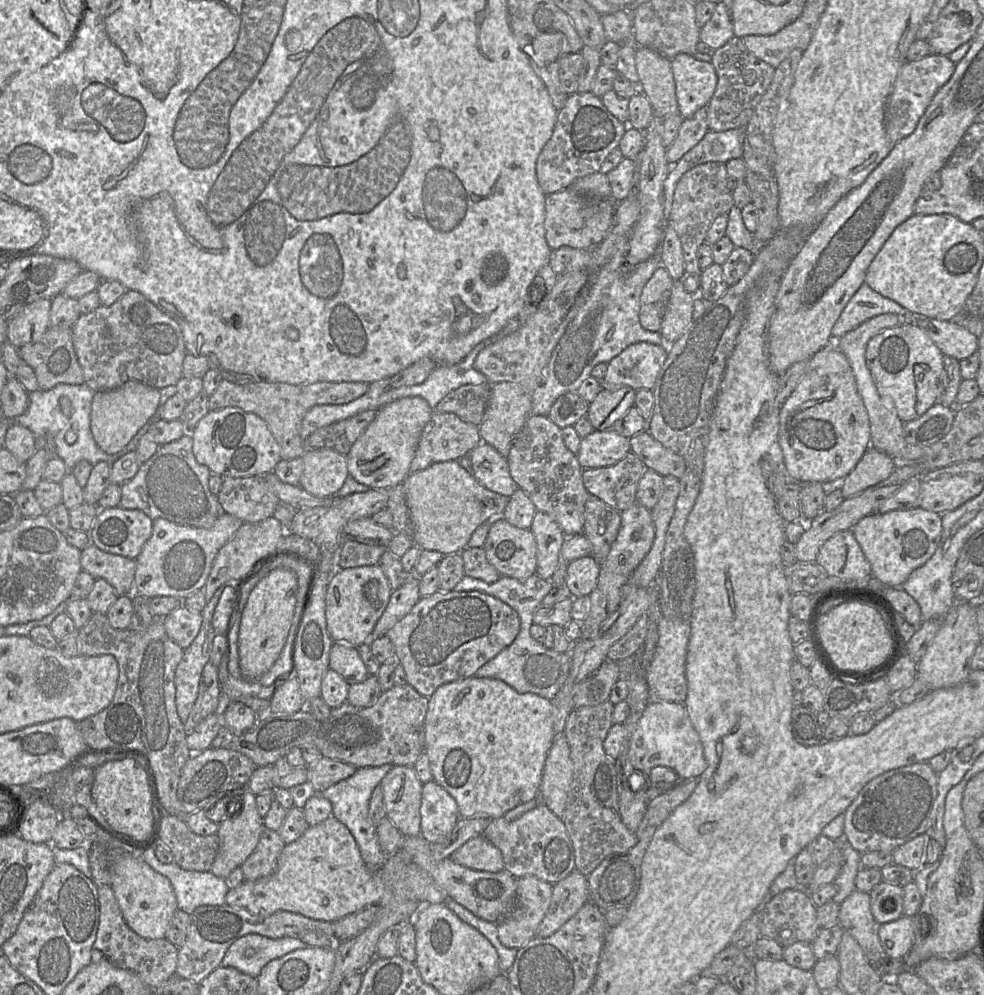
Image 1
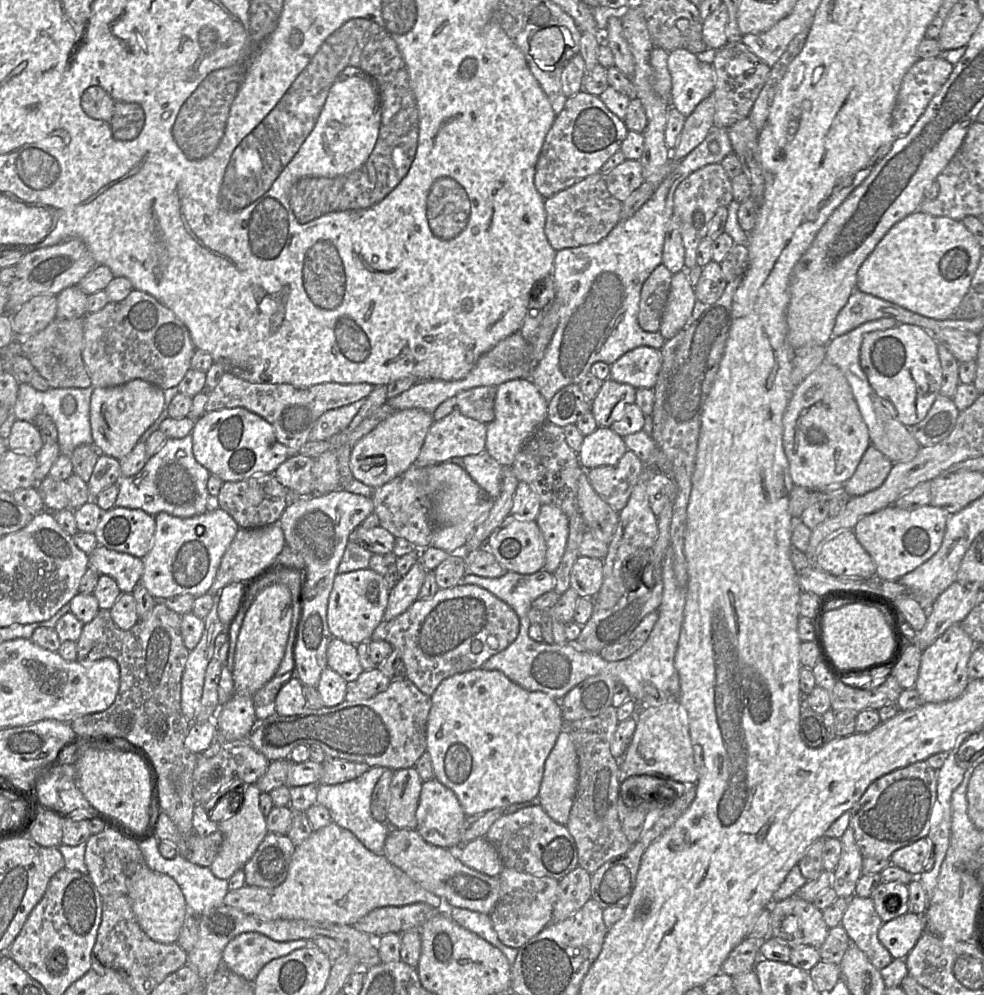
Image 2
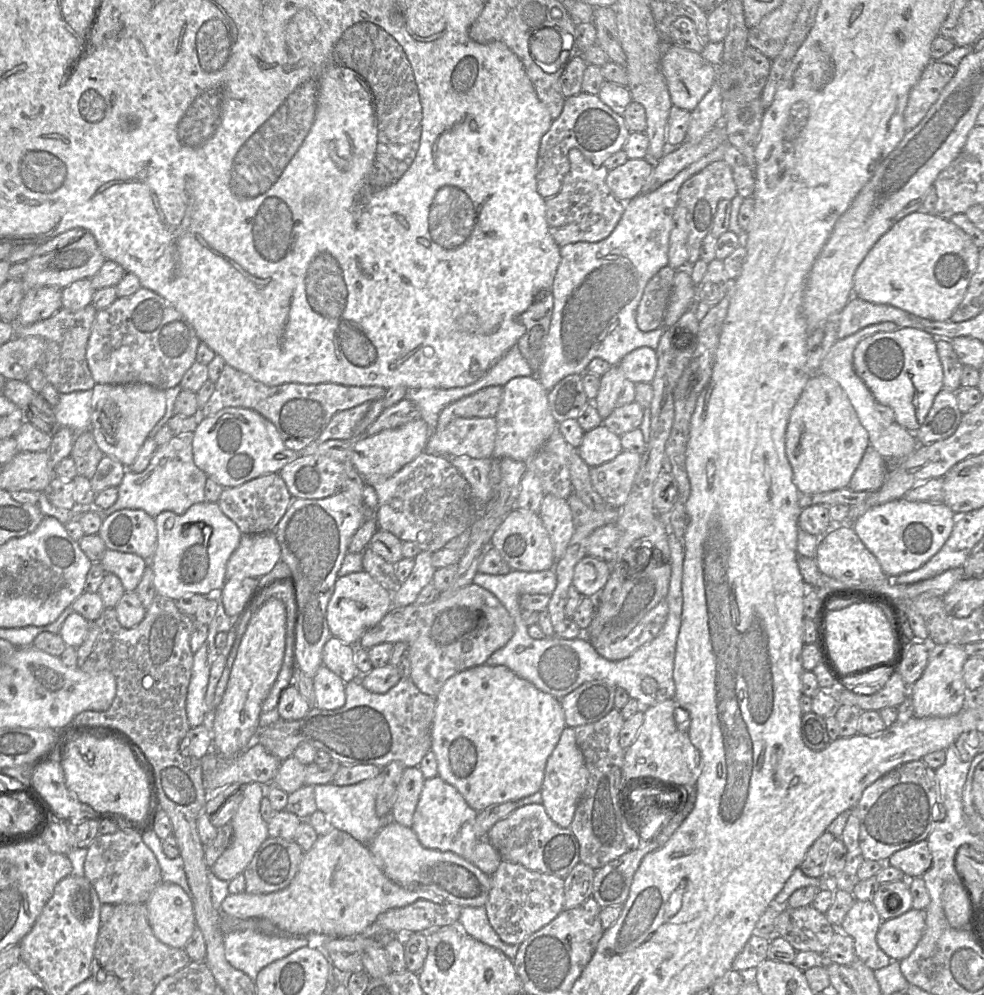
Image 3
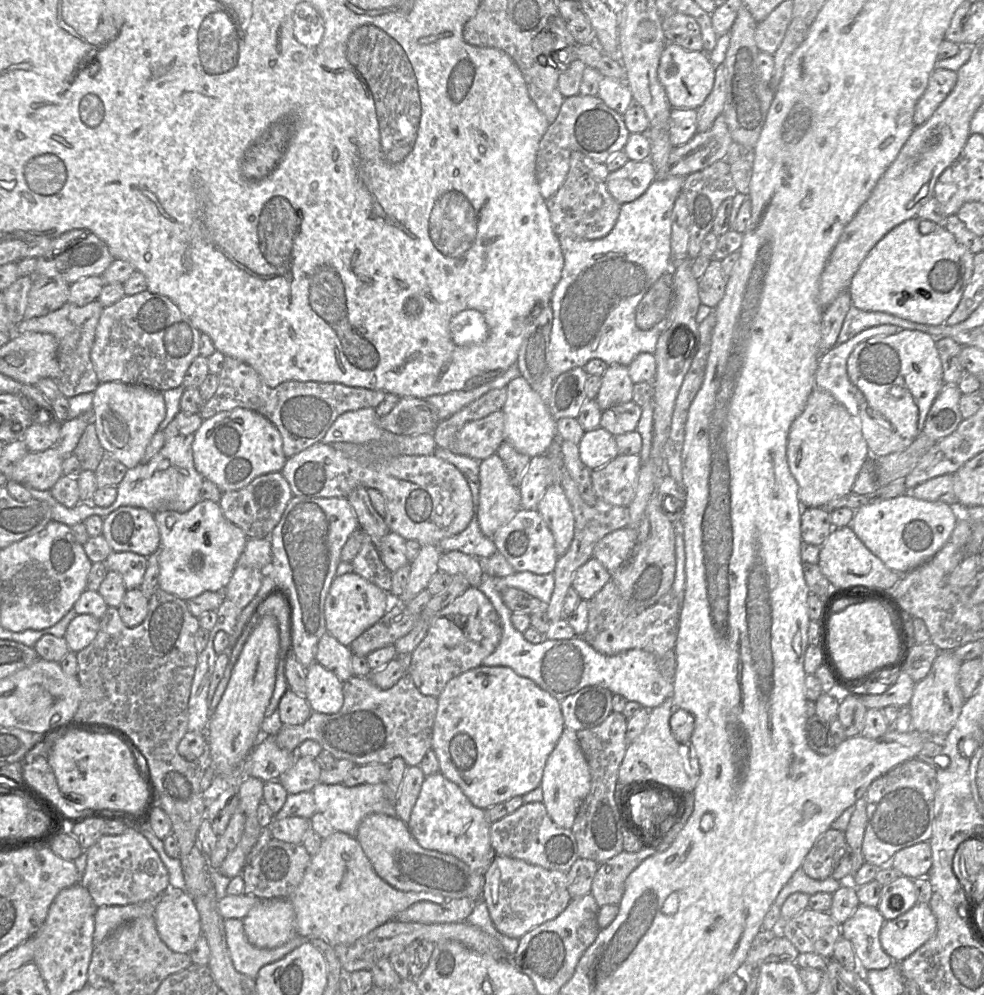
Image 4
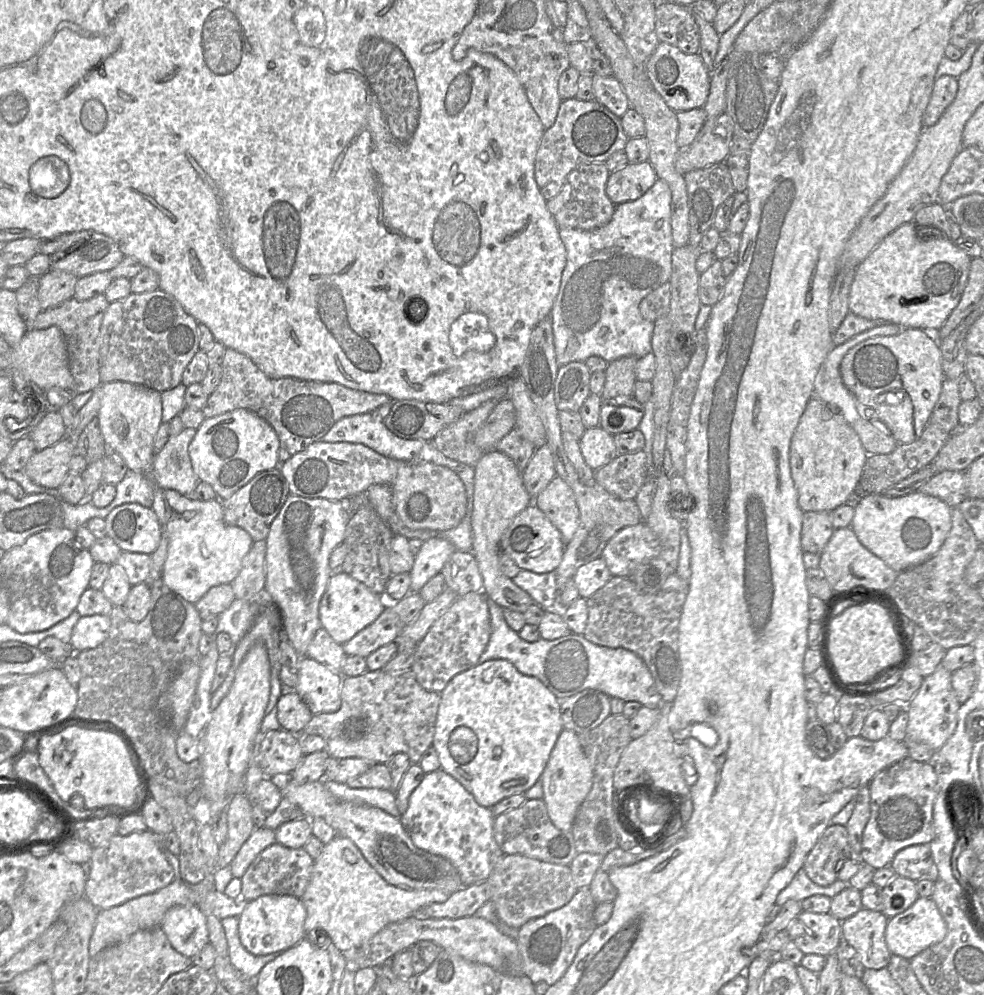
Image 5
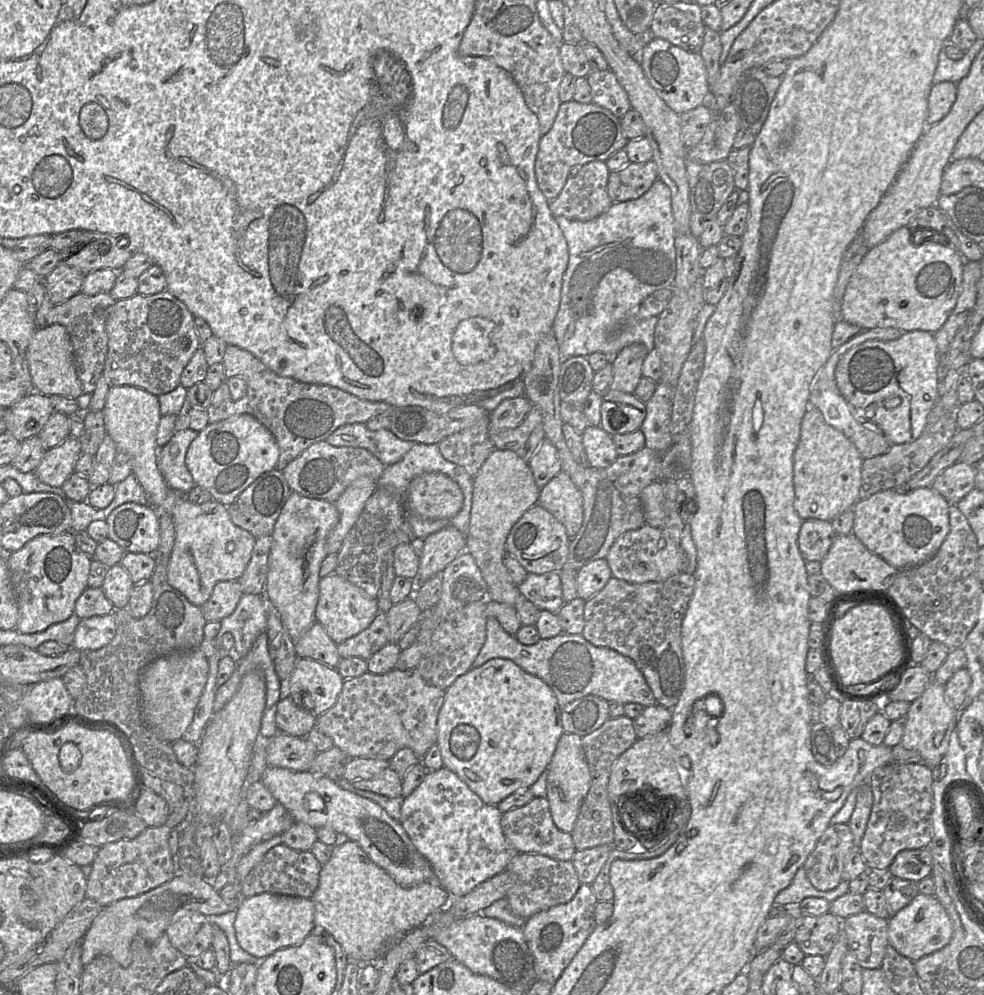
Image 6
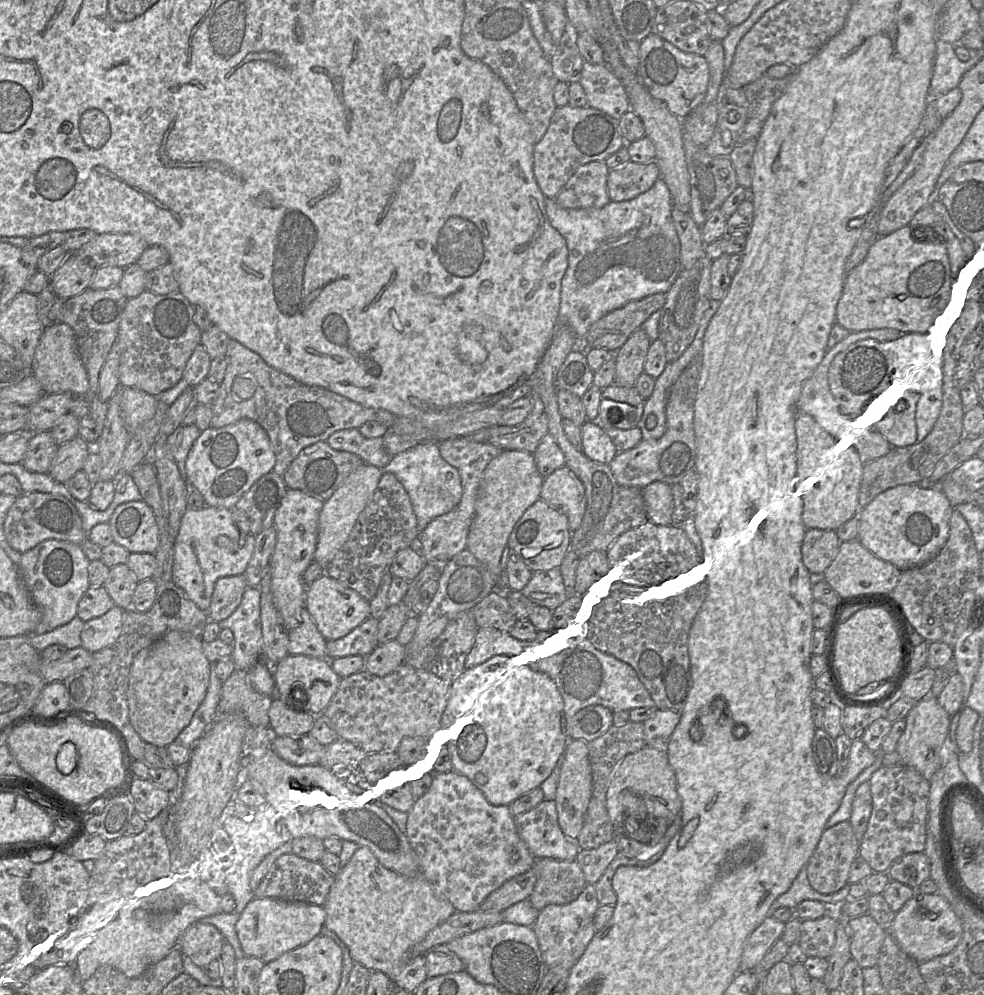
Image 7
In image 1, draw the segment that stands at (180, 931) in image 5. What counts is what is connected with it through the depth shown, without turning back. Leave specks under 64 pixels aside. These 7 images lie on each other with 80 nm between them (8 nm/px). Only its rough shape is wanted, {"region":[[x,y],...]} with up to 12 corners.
{"region":[[128,848],[111,864],[127,925],[165,938],[178,909],[170,880]]}

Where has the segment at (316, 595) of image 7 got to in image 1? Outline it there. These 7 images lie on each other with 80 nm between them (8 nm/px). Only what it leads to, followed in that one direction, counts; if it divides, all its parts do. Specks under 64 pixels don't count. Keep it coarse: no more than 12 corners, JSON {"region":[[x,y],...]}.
{"region":[[379,564],[339,570],[326,593],[332,640],[370,641],[392,589]]}

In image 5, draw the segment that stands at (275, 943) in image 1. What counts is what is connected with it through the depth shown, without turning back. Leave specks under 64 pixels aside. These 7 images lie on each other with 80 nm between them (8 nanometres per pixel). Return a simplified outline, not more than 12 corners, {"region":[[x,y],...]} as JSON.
{"region":[[239,917],[223,918],[231,964],[256,978],[281,954],[256,956],[240,942]]}

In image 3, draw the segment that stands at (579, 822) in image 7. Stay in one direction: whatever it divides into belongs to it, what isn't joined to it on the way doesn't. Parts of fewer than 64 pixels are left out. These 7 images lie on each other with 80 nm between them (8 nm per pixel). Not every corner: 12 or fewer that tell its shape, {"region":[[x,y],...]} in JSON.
{"region":[[574,728],[549,756],[542,804],[570,827],[588,783]]}

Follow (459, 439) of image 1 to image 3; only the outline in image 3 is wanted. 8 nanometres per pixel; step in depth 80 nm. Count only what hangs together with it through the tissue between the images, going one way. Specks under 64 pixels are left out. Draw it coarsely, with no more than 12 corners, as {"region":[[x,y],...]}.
{"region":[[495,417],[455,418],[424,452],[493,458]]}

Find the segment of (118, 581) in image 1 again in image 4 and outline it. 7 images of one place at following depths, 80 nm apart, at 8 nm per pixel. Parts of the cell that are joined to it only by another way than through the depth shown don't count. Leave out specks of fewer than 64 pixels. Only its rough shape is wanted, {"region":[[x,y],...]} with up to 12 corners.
{"region":[[113,551],[108,570],[121,574],[127,590],[141,586],[147,557]]}

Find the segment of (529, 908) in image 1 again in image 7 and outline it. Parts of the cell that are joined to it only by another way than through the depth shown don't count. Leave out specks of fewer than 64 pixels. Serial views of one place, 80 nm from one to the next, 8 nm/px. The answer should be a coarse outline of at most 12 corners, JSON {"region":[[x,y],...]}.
{"region":[[536,858],[528,899],[538,911],[575,900],[586,884],[576,859]]}

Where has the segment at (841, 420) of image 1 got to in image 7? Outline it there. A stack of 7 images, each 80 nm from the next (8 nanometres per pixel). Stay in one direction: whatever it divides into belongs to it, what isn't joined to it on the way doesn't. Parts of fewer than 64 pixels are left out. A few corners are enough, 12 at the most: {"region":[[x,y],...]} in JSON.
{"region":[[796,417],[797,511],[806,531],[858,517],[863,463]]}

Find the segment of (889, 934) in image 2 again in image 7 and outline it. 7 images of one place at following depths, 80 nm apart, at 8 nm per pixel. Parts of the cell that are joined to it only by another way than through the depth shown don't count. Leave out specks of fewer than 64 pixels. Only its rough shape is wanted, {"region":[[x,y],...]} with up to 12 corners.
{"region":[[916,891],[888,933],[920,964],[952,952],[959,918],[943,896]]}

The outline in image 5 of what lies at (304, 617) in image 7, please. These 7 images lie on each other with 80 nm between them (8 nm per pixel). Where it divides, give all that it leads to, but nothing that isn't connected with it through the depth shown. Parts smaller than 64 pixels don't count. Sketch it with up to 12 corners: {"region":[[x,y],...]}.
{"region":[[323,627],[306,656],[339,673],[347,657]]}

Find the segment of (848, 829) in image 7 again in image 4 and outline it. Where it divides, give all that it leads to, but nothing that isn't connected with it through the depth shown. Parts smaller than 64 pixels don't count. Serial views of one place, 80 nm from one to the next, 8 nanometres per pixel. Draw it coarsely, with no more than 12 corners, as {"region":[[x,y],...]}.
{"region":[[828,829],[801,868],[812,879],[828,878],[845,832]]}

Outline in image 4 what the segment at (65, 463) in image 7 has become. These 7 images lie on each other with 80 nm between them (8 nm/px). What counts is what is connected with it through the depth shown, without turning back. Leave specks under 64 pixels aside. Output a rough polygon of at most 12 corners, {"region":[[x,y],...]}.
{"region":[[55,447],[29,451],[8,479],[50,490],[63,475]]}

